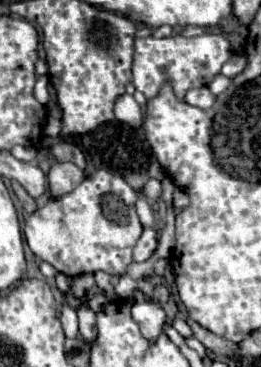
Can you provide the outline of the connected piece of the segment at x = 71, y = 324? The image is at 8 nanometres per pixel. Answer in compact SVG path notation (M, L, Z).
M62 303L62 313L60 313L60 323L66 333L66 337L76 337L78 335L78 317L76 309L70 303Z

